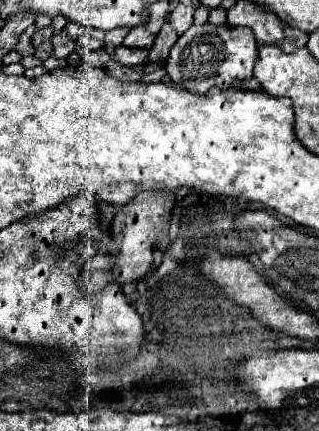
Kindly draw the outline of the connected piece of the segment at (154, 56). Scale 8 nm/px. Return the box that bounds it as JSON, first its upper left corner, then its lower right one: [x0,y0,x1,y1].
[150,22,178,62]

